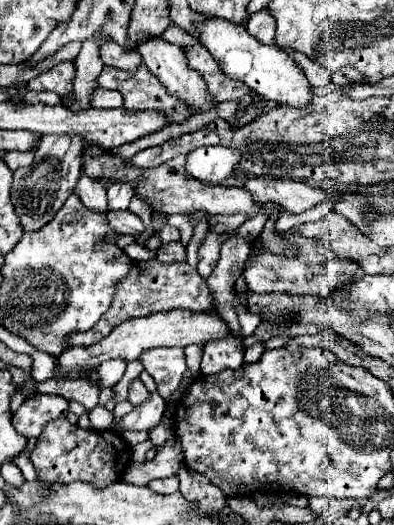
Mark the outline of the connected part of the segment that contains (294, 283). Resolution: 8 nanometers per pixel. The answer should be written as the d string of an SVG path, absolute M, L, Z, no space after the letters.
M287 231L287 237L291 243L299 245L299 255L293 259L277 257L269 251L261 251L259 255L251 255L247 265L245 265L245 281L251 291L255 293L269 293L269 291L279 291L279 293L297 293L297 295L331 295L335 287L347 281L351 273L357 273L359 265L357 261L347 261L339 259L327 249L327 245L315 245L315 241L303 241L303 237L295 237L293 233Z

